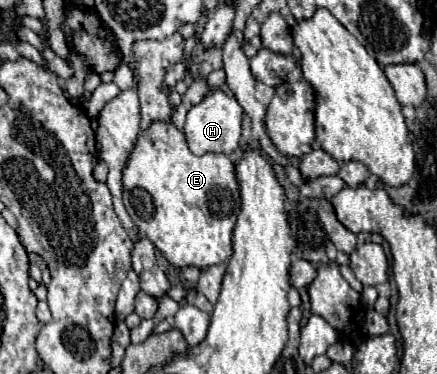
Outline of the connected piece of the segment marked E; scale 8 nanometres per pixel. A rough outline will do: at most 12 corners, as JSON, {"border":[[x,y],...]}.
{"border":[[170,120],[138,134],[124,206],[176,266],[232,256],[234,162]]}

